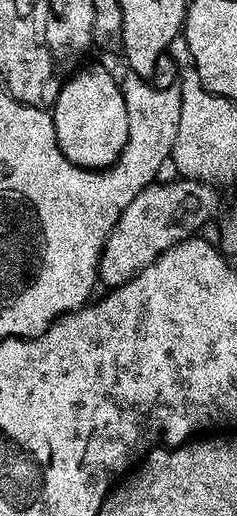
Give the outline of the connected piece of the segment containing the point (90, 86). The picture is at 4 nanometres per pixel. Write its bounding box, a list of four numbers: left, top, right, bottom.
[51,68,129,170]

